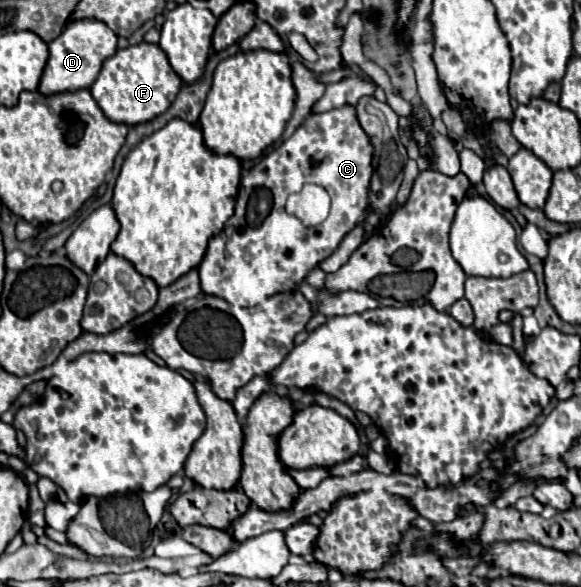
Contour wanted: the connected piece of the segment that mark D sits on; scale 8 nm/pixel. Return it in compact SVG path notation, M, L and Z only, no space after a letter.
M88 18L68 22L62 34L48 44L50 58L46 62L38 92L44 96L52 96L52 94L90 88L102 68L102 62L116 52L116 40L118 40L116 34L104 22Z

